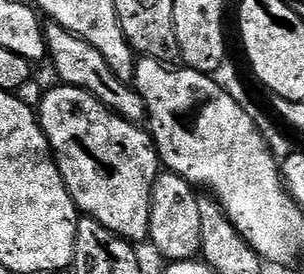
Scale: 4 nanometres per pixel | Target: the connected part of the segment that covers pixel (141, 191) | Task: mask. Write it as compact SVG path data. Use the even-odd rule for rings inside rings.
M60 83L54 86L53 90L49 89L44 94L39 106L39 120L71 199L84 216L94 217L99 223L103 223L103 227L107 227L107 231L115 231L115 235L126 241L144 242L151 227L153 188L163 169L152 136L140 124L123 119L118 113L99 103L87 91Z

